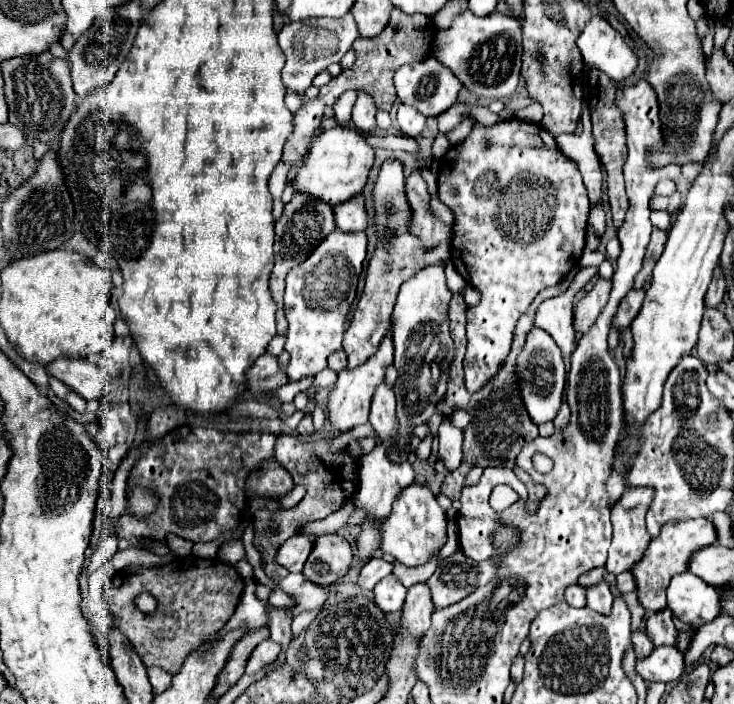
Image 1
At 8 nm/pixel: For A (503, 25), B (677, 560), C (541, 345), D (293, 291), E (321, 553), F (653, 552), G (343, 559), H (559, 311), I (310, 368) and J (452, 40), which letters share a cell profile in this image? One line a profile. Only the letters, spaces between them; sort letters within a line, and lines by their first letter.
A J
B F
C
D I
E G
H

